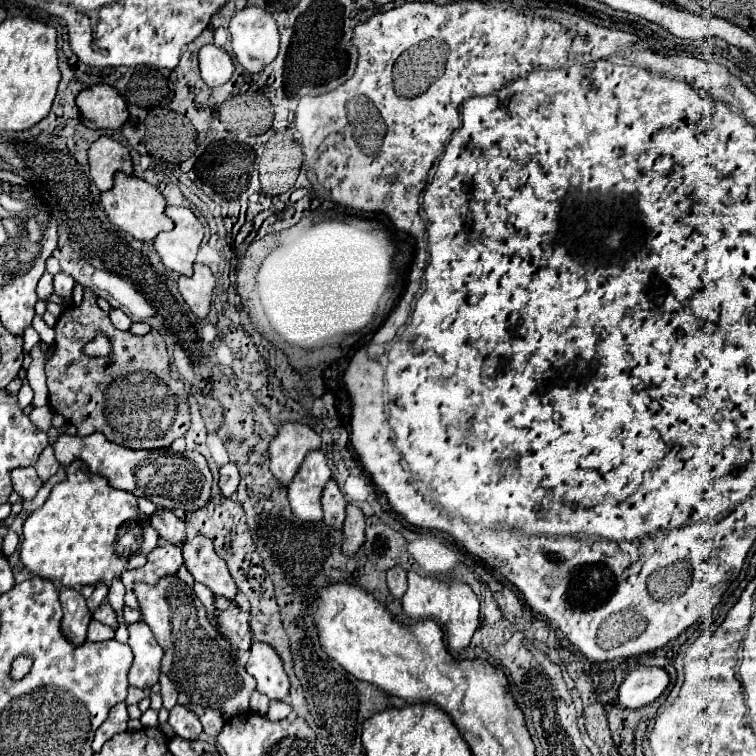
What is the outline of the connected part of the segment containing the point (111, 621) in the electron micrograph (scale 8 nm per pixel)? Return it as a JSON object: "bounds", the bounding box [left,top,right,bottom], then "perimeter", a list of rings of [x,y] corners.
{"bounds":[94,600,118,628],"perimeter":[[[104,600],[104,602],[100,604],[100,608],[94,612],[94,620],[102,622],[102,624],[106,624],[106,626],[110,626],[110,628],[118,628],[118,620],[116,620],[116,614],[114,614],[114,610],[110,608],[108,600]]]}

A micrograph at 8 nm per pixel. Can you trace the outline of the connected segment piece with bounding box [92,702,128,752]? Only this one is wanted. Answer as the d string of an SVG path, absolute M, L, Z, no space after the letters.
M120 702L116 704L108 718L104 720L104 724L96 730L96 736L94 736L94 742L92 742L92 750L94 752L100 752L102 744L106 740L110 740L114 734L120 734L120 732L126 732L126 722L128 722L128 712L126 712L126 702Z

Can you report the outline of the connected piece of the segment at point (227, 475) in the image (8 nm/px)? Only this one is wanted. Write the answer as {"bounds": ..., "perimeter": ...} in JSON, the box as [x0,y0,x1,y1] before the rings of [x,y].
{"bounds":[220,462,240,496],"perimeter":[[[230,462],[220,468],[220,490],[224,496],[232,496],[238,488],[238,482],[240,482],[240,474],[238,474],[236,464]]]}

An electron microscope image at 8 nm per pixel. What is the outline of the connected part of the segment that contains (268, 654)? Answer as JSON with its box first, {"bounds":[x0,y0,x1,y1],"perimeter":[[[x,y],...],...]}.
{"bounds":[246,642,290,700],"perimeter":[[[254,642],[250,646],[250,658],[248,658],[246,670],[256,678],[260,694],[276,700],[282,700],[288,696],[290,682],[286,672],[282,670],[282,660],[272,646]]]}

